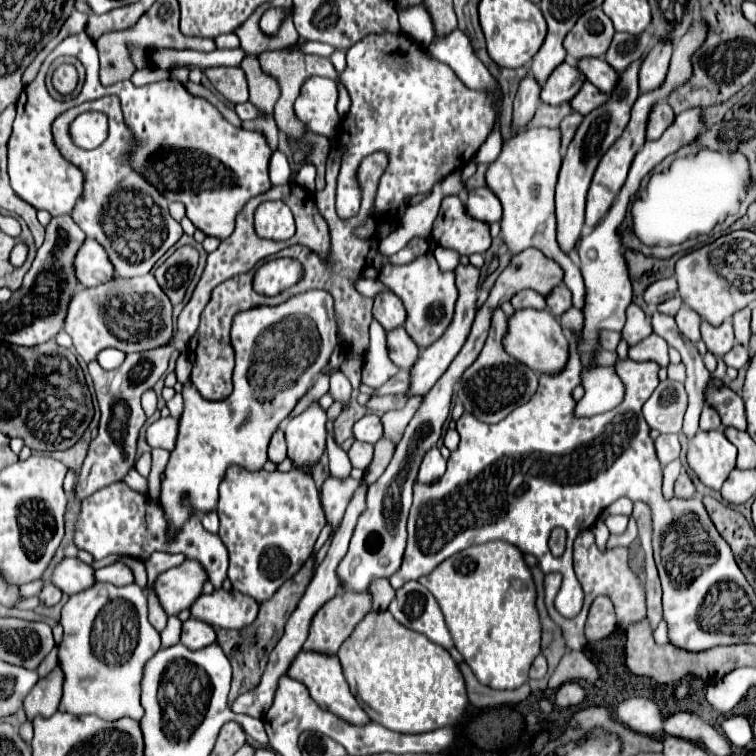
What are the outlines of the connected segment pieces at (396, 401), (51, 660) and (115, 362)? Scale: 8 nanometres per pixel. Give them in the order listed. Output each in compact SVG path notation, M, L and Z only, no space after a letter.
M399 395L399 397L373 397L367 401L367 409L373 411L389 411L389 409L401 409L407 403L407 397Z
M57 647L43 659L43 663L39 665L39 669L37 669L37 673L41 675L41 677L45 677L45 675L49 675L53 669L57 667Z
M105 349L97 355L97 363L103 367L103 369L115 369L123 363L123 353L119 349Z

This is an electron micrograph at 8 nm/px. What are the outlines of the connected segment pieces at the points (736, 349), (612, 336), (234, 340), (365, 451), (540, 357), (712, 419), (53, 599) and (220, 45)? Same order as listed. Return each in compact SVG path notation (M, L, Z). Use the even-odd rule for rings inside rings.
M735 343L733 345L733 349L723 357L725 359L725 363L727 363L727 367L735 367L735 369L741 369L741 367L745 367L747 363L749 363L749 347L747 345L739 345L739 343Z
M599 331L599 343L601 343L605 349L615 351L619 339L621 339L621 333L615 333L615 331Z
M305 291L305 293L299 293L299 295L293 295L289 297L285 303L281 305L275 305L275 307L253 307L249 311L243 311L243 313L237 313L235 319L233 319L233 327L231 327L231 345L233 345L233 351L235 351L235 373L233 373L233 393L223 399L223 401L205 401L199 391L193 387L193 383L185 383L185 389L183 389L183 401L185 401L185 409L183 409L183 415L179 419L179 435L177 435L177 445L175 449L171 451L171 457L169 457L169 463L165 467L165 479L161 481L161 505L163 509L167 509L167 517L171 517L171 525L183 525L183 521L187 521L187 509L183 509L183 503L181 503L181 497L183 493L187 491L187 495L191 497L191 505L195 505L195 509L199 513L203 511L211 511L215 509L215 501L219 499L219 481L223 479L223 473L227 469L227 465L243 465L245 469L261 469L267 461L267 445L269 445L269 439L271 439L271 433L279 427L279 423L293 411L297 399L301 399L311 383L313 383L313 377L315 373L321 373L323 367L327 365L335 345L337 345L337 323L335 323L335 311L333 311L333 297L327 293L327 291Z
M353 441L347 455L349 455L349 461L353 467L365 471L369 467L369 463L373 461L373 447L363 443L363 441Z
M531 307L517 309L511 317L507 317L507 333L503 335L503 347L511 357L537 373L557 373L559 369L563 369L563 363L567 363L569 357L569 341L559 321L549 311L539 311Z
M705 405L703 413L701 413L701 429L705 429L705 431L709 431L709 429L721 429L719 413L713 407L709 407L709 405Z
M47 583L47 585L41 589L41 593L39 593L39 601L41 601L43 605L47 605L47 607L57 605L57 603L61 601L61 591L55 589L55 585Z
M235 33L219 35L219 37L215 37L215 45L217 45L217 49L237 49L239 47L239 39L235 37Z

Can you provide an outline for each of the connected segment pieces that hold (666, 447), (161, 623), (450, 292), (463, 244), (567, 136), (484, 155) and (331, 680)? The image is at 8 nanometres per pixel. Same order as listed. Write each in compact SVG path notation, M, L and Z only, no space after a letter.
M659 435L655 439L655 449L657 449L657 457L659 457L661 465L671 463L681 453L681 445L679 445L677 435Z
M155 595L149 597L149 623L157 629L163 631L167 625L167 615L163 615L163 611L159 609L159 603L155 601Z
M431 251L425 253L423 257L415 259L411 265L391 265L391 263L383 265L377 279L403 301L405 311L407 311L405 331L417 343L419 349L425 349L427 345L435 343L445 333L447 325L453 319L455 301L457 301L455 273L441 271Z
M457 195L443 199L433 223L433 239L441 247L455 249L461 255L485 253L491 245L489 225L469 219L463 209L463 201Z
M571 113L569 117L565 117L559 125L559 131L561 131L561 151L567 149L567 145L571 143L573 135L575 135L575 129L579 127L579 121L583 121L583 115L579 113Z
M499 123L495 125L495 129L493 129L493 133L491 133L491 137L483 143L483 147L475 153L475 157L473 157L473 161L475 163L491 163L491 161L495 161L495 157L499 155L499 149L501 149L501 135L499 135Z
M301 649L301 651L297 653L297 657L293 659L287 675L289 675L291 679L301 681L301 683L309 689L311 697L315 699L315 703L317 703L319 707L323 707L323 709L335 713L337 717L341 717L341 719L345 719L345 721L351 721L351 723L355 723L355 725L369 721L369 717L365 715L365 711L359 707L357 699L355 699L355 697L351 695L351 691L349 691L349 685L347 685L347 681L345 681L345 677L343 677L343 671L341 671L341 665L339 665L337 655L325 655L325 653L315 653L315 651L305 651L305 649Z

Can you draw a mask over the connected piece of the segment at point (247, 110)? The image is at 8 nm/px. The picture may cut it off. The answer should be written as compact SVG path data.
M247 101L247 103L237 103L235 105L235 113L239 115L239 119L241 121L245 121L245 119L255 119L257 117L257 109Z

